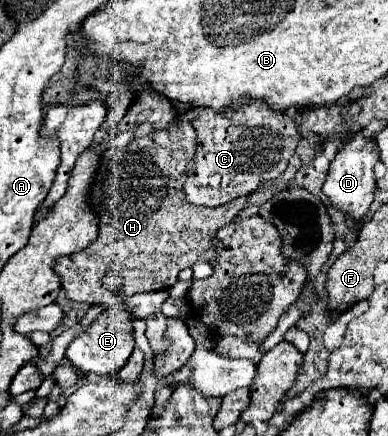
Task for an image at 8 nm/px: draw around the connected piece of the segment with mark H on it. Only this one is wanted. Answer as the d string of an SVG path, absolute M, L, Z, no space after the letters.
M180 123L172 129L154 131L146 137L130 141L124 149L112 151L108 149L98 165L94 185L90 187L90 207L98 217L98 239L90 243L84 251L72 253L68 257L60 257L54 263L54 273L62 281L62 289L66 297L80 303L100 305L100 279L108 271L118 271L124 279L120 295L128 297L134 293L146 293L156 289L172 287L178 279L178 273L186 267L192 267L198 261L214 263L216 251L212 239L216 231L228 223L232 223L240 211L246 207L248 197L232 199L220 207L196 207L186 201L182 191L182 183L190 173L190 157L196 151L196 131L190 123Z

